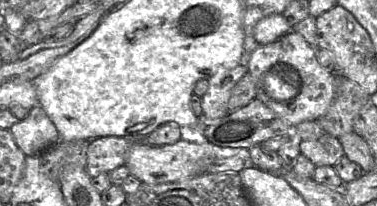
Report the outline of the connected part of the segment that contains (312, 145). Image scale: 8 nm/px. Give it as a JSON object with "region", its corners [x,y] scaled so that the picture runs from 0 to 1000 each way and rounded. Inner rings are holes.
{"region":[[[870,646],[838,680],[796,684],[793,723],[836,806],[886,806],[912,757],[902,680]]]}

